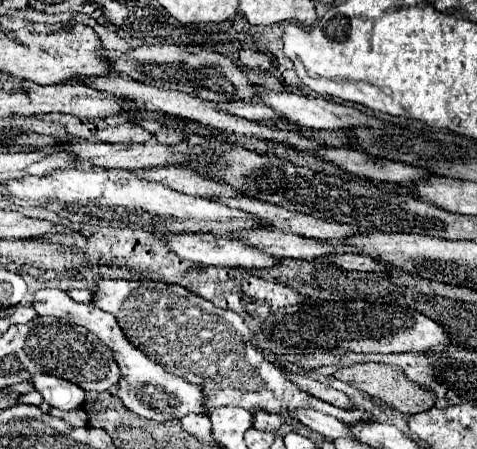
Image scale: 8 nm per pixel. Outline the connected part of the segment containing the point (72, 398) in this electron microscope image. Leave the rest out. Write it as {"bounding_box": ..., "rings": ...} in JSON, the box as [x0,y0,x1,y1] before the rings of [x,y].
{"bounding_box":[32,375,86,409],"rings":[[[36,375],[32,377],[32,385],[42,393],[44,401],[48,401],[56,409],[78,409],[86,399],[84,389],[54,375]]]}

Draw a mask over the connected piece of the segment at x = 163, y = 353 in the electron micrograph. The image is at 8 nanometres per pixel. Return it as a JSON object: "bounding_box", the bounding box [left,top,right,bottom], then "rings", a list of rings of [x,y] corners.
{"bounding_box":[94,279,374,423],"rings":[[[148,279],[98,281],[94,305],[118,319],[120,329],[136,349],[142,349],[142,353],[146,353],[166,371],[186,379],[192,385],[198,385],[202,389],[204,409],[218,405],[234,405],[248,411],[260,409],[266,413],[314,409],[344,423],[374,421],[372,413],[366,409],[338,409],[300,391],[284,377],[280,365],[270,363],[256,347],[252,347],[250,329],[238,313],[220,309],[212,301],[190,293],[182,285]]]}

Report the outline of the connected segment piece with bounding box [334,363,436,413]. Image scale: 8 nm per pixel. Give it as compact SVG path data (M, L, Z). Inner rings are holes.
M362 363L362 365L352 365L352 367L346 367L346 369L338 369L336 379L340 381L346 381L350 383L352 387L384 401L384 403L390 403L394 409L400 409L402 413L422 413L422 411L428 411L434 407L436 403L436 395L420 385L416 385L414 381L410 381L402 369L394 367L394 365L384 365L384 363Z

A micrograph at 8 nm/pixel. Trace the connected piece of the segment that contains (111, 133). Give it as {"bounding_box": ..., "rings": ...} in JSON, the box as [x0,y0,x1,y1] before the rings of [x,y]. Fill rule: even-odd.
{"bounding_box":[96,121,154,143],"rings":[[[132,121],[114,125],[114,127],[106,127],[96,133],[96,139],[104,141],[104,143],[148,143],[152,137],[154,137],[152,131],[148,131],[146,127],[140,127]]]}

